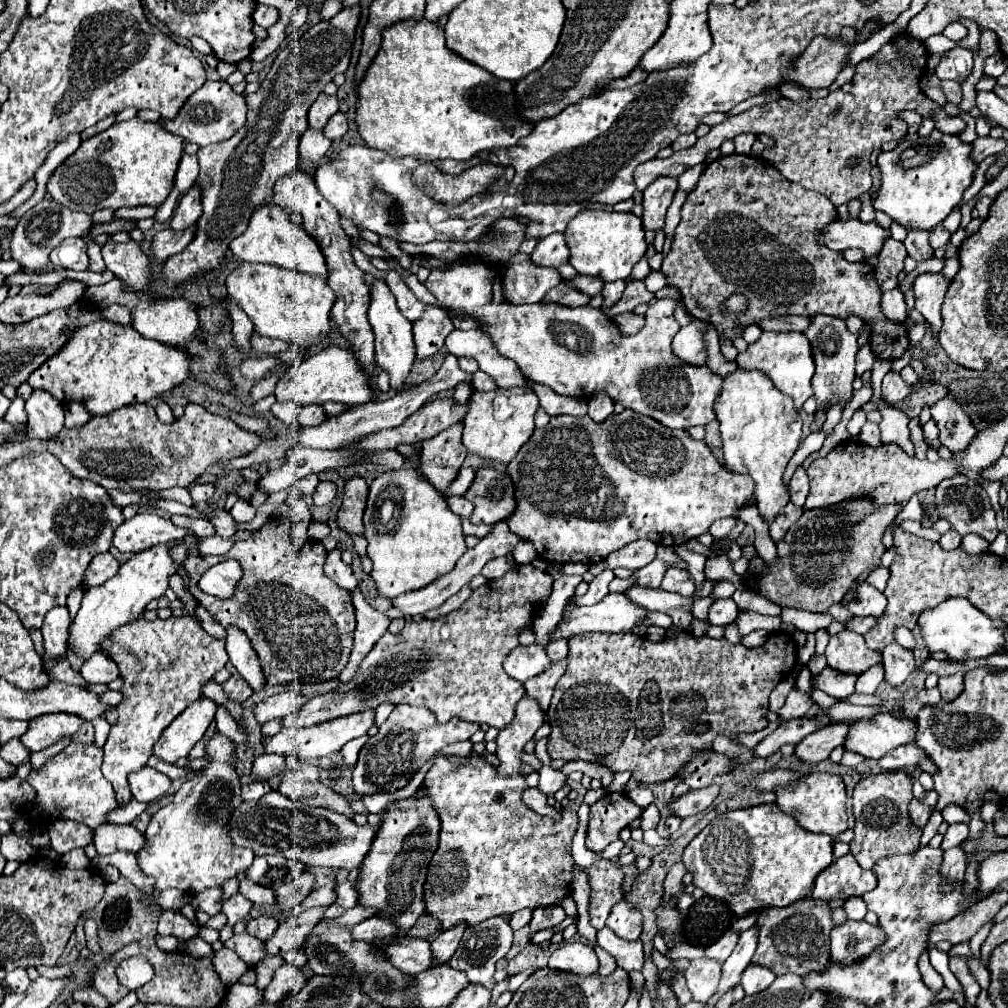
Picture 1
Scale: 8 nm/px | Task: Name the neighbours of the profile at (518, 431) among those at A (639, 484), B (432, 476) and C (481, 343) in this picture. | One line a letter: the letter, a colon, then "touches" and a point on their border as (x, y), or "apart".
A: touches (522, 446)
B: touches (462, 439)
C: touches (512, 388)

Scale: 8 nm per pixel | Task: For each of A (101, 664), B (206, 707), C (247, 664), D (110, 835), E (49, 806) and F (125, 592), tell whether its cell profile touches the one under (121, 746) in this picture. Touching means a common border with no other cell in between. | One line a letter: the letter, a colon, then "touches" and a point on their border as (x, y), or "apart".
A: touches (112, 660)
B: touches (172, 721)
C: touches (226, 650)
D: apart
E: touches (108, 780)
F: touches (116, 629)

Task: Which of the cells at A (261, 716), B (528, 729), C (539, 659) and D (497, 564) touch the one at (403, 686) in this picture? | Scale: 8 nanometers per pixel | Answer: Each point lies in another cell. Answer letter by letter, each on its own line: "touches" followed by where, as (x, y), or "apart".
A: touches (295, 710)
B: touches (514, 712)
C: touches (504, 669)
D: touches (502, 575)

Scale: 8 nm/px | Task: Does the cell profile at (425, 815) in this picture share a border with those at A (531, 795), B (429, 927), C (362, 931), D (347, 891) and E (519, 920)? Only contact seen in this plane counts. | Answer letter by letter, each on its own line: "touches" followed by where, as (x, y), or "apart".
A: apart
B: touches (415, 922)
C: touches (391, 921)
D: touches (357, 894)
E: apart

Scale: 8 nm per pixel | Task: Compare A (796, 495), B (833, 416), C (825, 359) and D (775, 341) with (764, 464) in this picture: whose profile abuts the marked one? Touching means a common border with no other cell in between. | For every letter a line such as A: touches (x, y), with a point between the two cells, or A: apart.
A: touches (788, 494)
B: apart
C: apart
D: touches (772, 384)

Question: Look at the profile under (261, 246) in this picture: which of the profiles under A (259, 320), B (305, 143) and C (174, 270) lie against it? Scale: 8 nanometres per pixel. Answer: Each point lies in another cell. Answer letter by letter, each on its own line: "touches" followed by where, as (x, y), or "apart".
A: touches (286, 268)
B: apart
C: touches (247, 224)

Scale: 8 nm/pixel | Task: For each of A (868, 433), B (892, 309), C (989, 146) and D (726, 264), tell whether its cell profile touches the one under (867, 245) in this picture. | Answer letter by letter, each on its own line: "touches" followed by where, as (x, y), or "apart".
A: apart
B: apart
C: apart
D: touches (824, 245)

